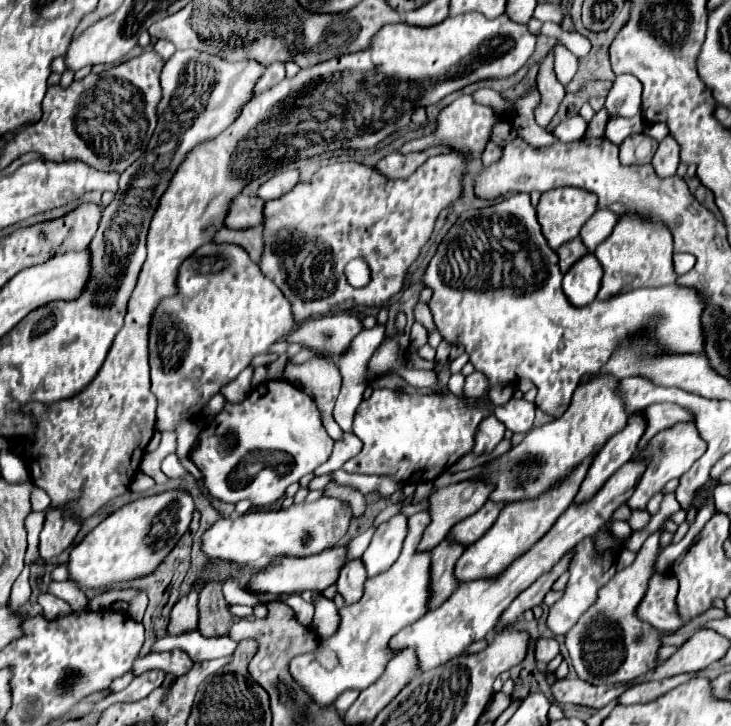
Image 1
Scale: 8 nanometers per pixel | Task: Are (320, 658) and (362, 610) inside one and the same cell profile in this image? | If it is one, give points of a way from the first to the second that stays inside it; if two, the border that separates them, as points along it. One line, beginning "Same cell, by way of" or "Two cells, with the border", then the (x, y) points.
Same cell, by way of (331, 643)

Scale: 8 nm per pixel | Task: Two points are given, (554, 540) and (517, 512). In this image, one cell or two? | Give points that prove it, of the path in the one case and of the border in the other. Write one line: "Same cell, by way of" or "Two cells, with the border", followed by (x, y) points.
Two cells, with the border (526, 554), (530, 548), (534, 547), (534, 544), (538, 543), (538, 540), (541, 540), (550, 531), (550, 528), (554, 526), (559, 517), (564, 513)

